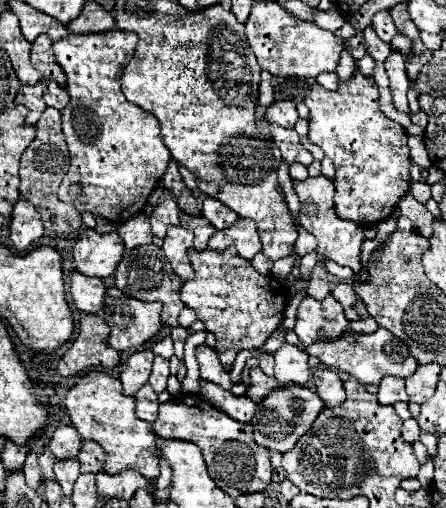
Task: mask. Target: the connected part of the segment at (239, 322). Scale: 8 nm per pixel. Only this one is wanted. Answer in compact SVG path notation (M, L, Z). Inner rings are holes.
M234 246L226 250L206 248L204 252L190 248L188 260L196 276L182 286L180 298L188 308L196 312L196 318L204 322L206 330L216 336L216 352L220 356L220 362L224 370L232 370L232 364L240 350L260 348L280 326L286 308L284 286L272 274L258 274L250 262L238 256Z

